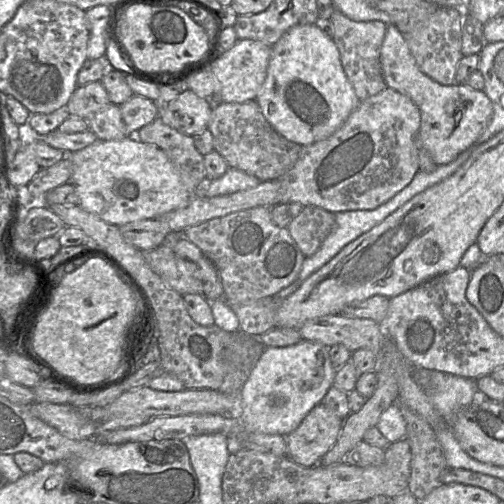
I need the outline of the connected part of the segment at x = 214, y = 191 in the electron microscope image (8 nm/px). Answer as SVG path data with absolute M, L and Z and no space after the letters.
M228 167L225 174L216 180L207 180L206 178L202 181L201 195L195 196L206 196L216 197L232 194L239 191L248 190L259 185L261 181L241 170Z

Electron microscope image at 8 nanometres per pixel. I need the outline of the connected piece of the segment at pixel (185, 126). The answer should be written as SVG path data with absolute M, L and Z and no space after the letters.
M186 89L175 100L159 106L158 117L181 134L193 136L208 129L213 105Z

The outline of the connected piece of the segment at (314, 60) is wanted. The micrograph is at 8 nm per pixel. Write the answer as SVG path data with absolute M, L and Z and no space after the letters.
M315 24L293 26L272 45L267 76L257 94L256 101L271 127L287 140L300 146L331 136L360 103L344 72L340 52L333 38L326 35Z

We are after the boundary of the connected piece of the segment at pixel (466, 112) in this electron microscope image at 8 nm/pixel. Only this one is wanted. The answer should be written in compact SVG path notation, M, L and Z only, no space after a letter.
M395 25L387 26L380 64L387 87L406 95L419 108L419 148L424 149L437 166L454 161L478 139L491 121L493 104L485 92L473 90L465 84L441 85L424 74Z

